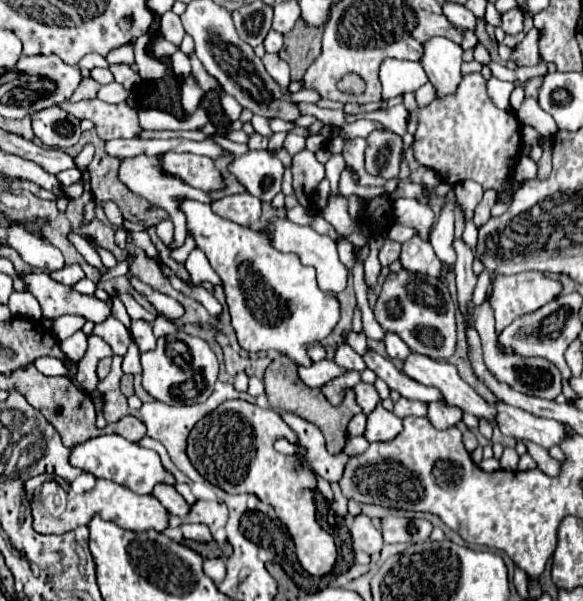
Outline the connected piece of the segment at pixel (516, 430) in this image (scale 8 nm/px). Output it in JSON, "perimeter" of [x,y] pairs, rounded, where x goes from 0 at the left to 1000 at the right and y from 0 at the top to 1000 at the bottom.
{"perimeter":[[[861,667],[840,671],[840,677],[854,684],[851,704],[854,704],[854,714],[861,717],[861,724],[875,724],[882,730],[906,730],[933,747],[957,740],[971,727],[967,707],[957,700],[909,691],[906,684],[868,674]]]}

